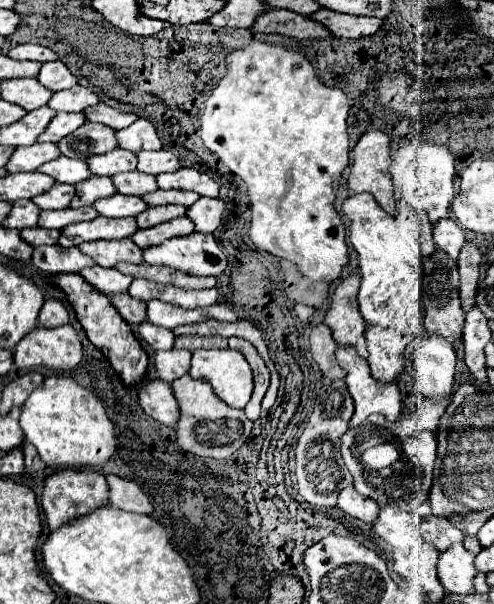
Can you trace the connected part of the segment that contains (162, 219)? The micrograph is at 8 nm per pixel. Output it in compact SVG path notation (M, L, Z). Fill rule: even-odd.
M164 205L164 207L150 207L144 213L140 213L136 219L138 219L138 225L146 229L146 227L154 227L154 225L160 225L184 215L186 215L184 205Z

